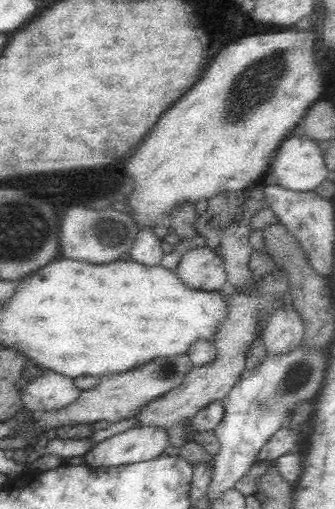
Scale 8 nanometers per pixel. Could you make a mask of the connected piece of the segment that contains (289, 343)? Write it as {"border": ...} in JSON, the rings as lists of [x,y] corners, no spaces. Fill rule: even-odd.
{"border":[[[284,305],[272,313],[266,324],[266,329],[262,330],[262,341],[266,346],[266,351],[270,356],[284,355],[285,353],[292,352],[297,348],[303,340],[305,334],[304,324],[299,313],[294,307],[289,309]]]}

